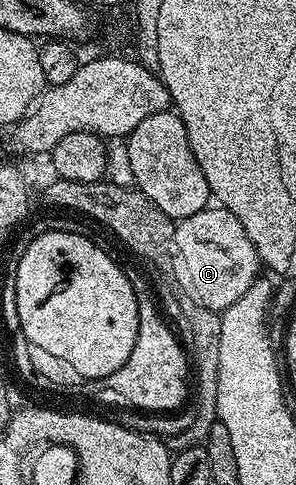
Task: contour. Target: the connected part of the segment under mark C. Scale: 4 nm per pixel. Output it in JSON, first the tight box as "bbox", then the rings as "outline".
{"bbox":[173,206,261,313],"outline":[[[210,206],[200,211],[199,214],[178,221],[174,227],[173,247],[174,283],[184,289],[185,295],[194,302],[206,306],[215,313],[225,311],[232,302],[237,302],[247,292],[247,287],[258,279],[257,270],[260,270],[261,263],[254,244],[247,236],[242,223],[226,208]]]}

